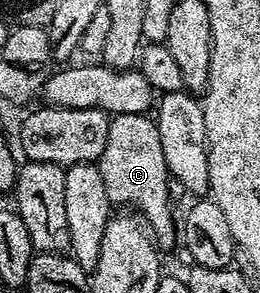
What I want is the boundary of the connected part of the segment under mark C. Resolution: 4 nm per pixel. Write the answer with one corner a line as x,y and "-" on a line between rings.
148,114
115,115
109,121
106,148
98,165
102,181
106,183
106,196
113,207
139,212
157,247
175,247
178,222
172,219
172,194
168,191
170,175
166,168
166,156
162,156
162,140
158,140
155,121

